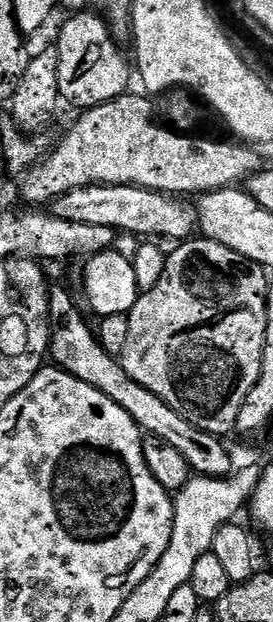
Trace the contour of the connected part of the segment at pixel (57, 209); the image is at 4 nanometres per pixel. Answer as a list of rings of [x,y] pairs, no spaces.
[[[89,185],[83,189],[76,191],[68,191],[68,195],[64,195],[59,201],[53,202],[52,212],[54,212],[60,219],[68,219],[72,223],[92,223],[92,227],[112,227],[119,234],[135,233],[136,236],[142,237],[138,239],[162,239],[158,237],[171,237],[174,243],[181,243],[187,239],[195,236],[196,230],[199,228],[198,215],[193,204],[185,205],[185,200],[175,199],[173,196],[164,193],[155,193],[153,189],[141,189],[135,185]]]

